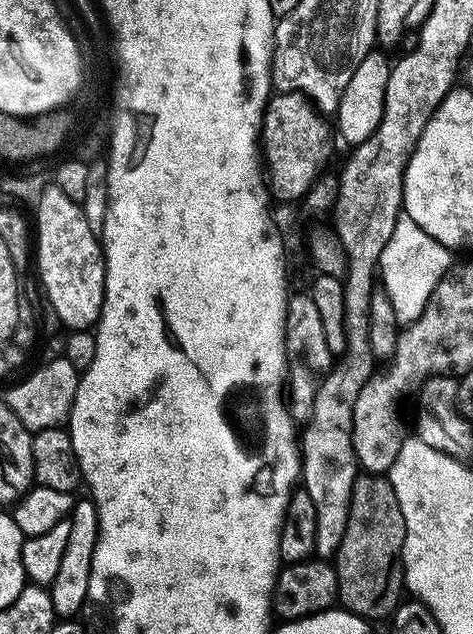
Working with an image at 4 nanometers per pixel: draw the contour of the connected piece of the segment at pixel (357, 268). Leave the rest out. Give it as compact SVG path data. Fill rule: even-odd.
M386 102L378 128L351 151L330 210L331 225L344 249L345 350L335 359L332 369L321 377L324 379L319 379L316 393L310 399L312 415L308 418L308 427L302 430L302 489L314 500L314 512L318 516L315 557L320 560L335 559L346 533L346 522L350 520L350 502L358 473L352 439L354 400L358 400L358 392L362 392L374 373L370 296L378 286L382 248L390 244L394 224L398 224L404 208L404 173L424 131L422 122L427 122L426 112L410 116L408 112L400 112L396 102Z

